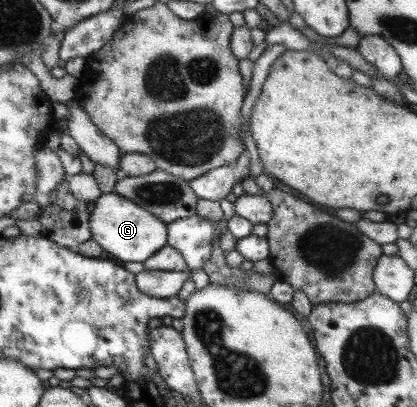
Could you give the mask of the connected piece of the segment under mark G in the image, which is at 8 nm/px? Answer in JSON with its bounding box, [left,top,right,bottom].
[88,192,166,263]

